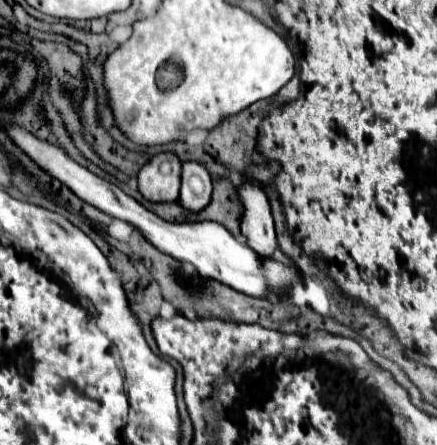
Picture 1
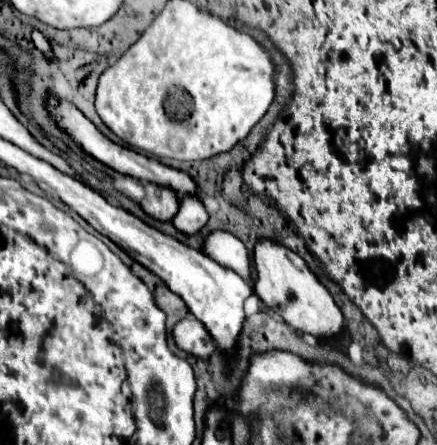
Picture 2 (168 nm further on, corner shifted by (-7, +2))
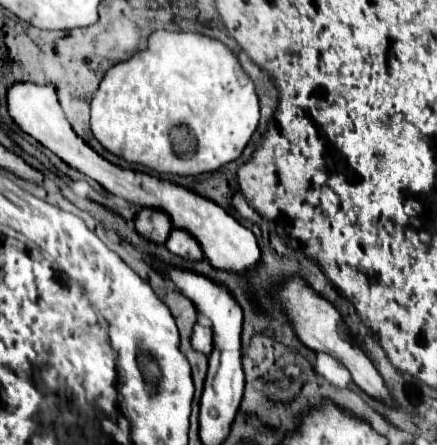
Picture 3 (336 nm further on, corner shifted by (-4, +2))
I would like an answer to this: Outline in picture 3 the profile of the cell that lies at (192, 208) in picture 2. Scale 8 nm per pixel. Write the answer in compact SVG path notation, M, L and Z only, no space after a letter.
M181 229L171 231L165 247L173 255L177 255L185 261L201 261L203 259L203 253L201 253L201 247L197 245L197 241L193 241L193 237L189 237L189 233L185 233Z

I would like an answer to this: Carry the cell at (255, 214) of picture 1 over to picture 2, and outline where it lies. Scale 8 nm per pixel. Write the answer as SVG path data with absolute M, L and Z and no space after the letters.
M260 239L254 247L254 269L256 283L254 291L264 301L264 305L280 315L290 327L302 333L310 333L314 337L334 337L344 327L344 315L334 303L328 289L316 279L316 275L308 269L304 259L296 255L292 249L284 247L274 239Z

